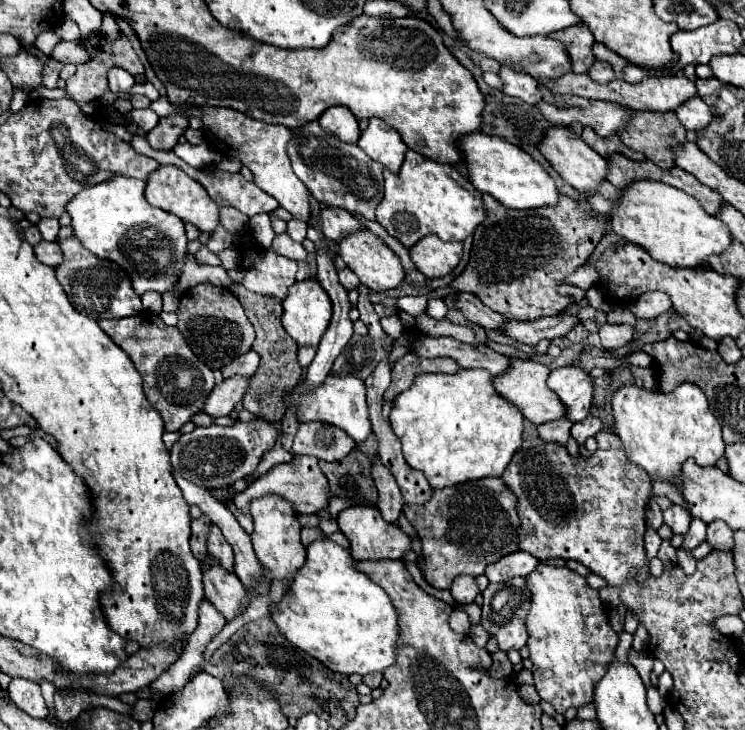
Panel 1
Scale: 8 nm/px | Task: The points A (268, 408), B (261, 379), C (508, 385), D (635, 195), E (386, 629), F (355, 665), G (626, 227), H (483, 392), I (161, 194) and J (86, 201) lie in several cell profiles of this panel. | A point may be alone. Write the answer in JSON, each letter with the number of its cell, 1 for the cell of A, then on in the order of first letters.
{"A":1,"B":1,"C":2,"D":3,"E":4,"F":4,"G":3,"H":5,"I":6,"J":7}

